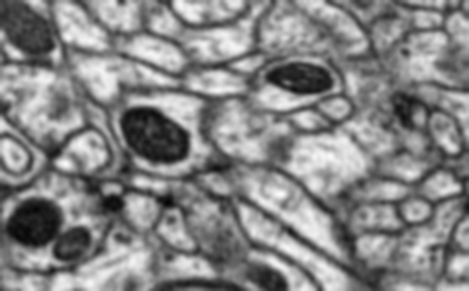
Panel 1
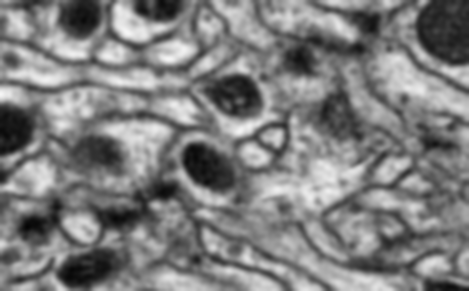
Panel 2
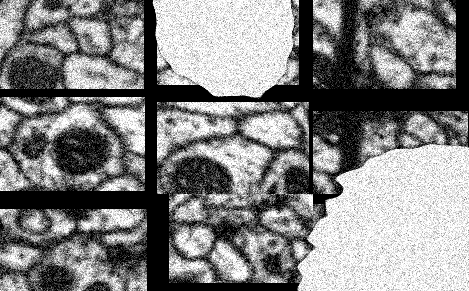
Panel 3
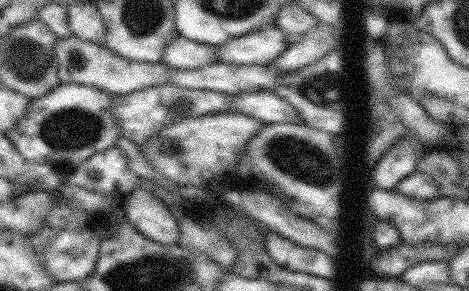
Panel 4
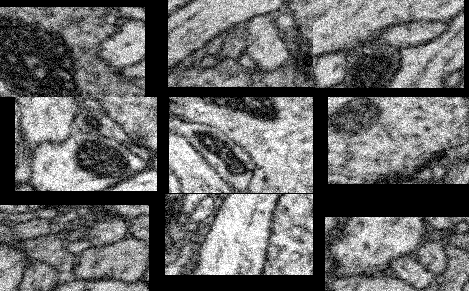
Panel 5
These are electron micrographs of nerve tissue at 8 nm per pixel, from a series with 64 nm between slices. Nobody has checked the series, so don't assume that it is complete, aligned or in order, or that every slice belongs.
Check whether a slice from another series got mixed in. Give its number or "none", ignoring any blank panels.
5

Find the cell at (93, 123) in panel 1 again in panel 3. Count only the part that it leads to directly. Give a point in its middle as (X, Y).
(138, 166)

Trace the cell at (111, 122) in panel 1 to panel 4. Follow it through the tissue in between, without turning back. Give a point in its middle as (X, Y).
(196, 151)

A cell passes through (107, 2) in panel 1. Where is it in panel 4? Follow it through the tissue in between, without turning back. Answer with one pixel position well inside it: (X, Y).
(140, 21)

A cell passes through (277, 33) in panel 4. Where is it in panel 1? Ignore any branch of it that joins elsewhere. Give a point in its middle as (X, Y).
(212, 46)

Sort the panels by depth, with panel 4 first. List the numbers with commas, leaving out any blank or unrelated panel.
4, 2, 3, 1

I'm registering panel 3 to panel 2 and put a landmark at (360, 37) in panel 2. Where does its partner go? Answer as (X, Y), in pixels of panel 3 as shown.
(384, 0)

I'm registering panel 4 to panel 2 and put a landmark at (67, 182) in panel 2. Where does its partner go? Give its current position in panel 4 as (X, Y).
(132, 174)

